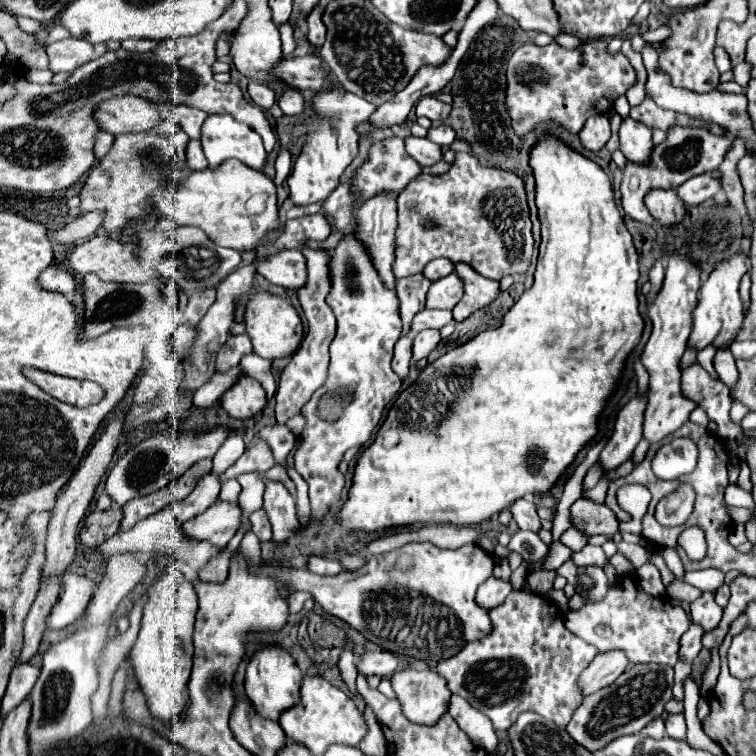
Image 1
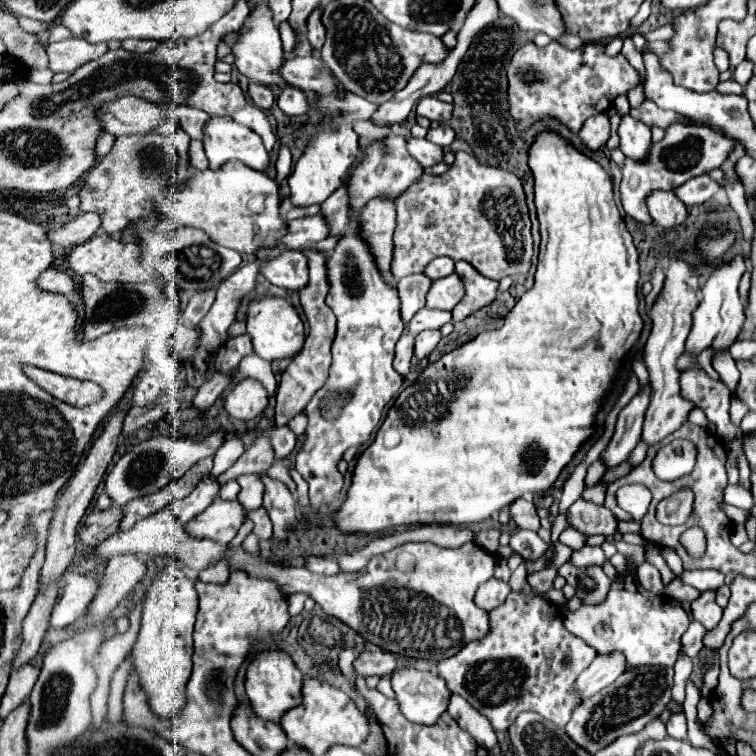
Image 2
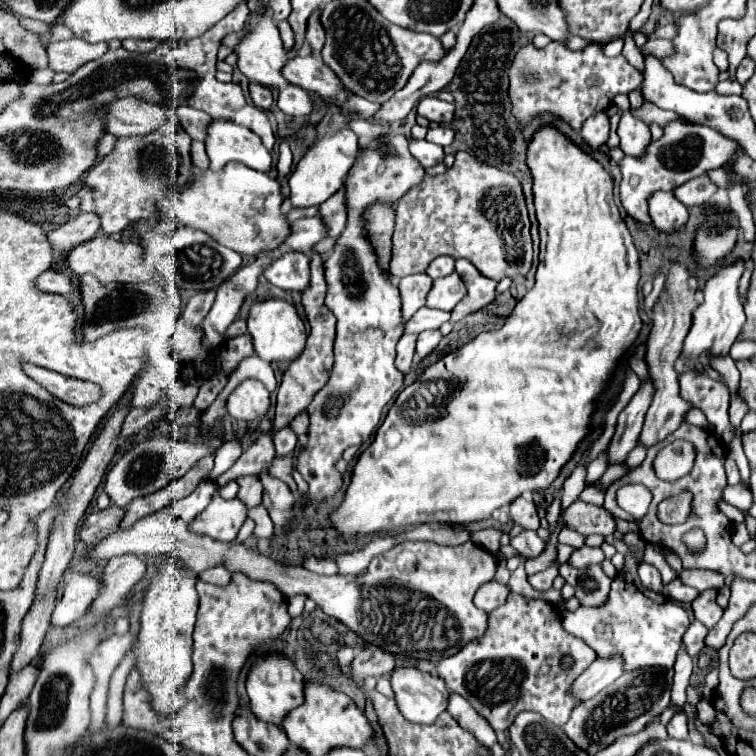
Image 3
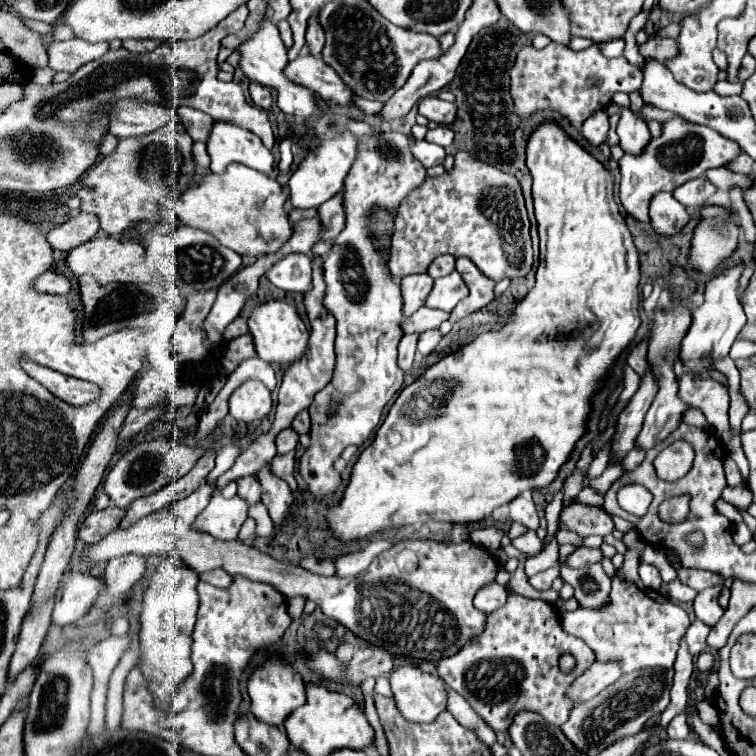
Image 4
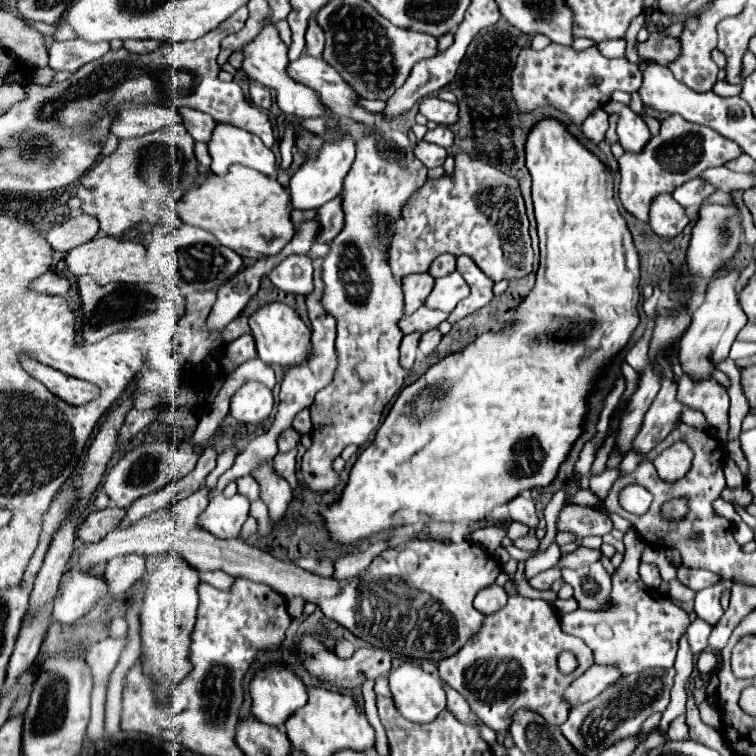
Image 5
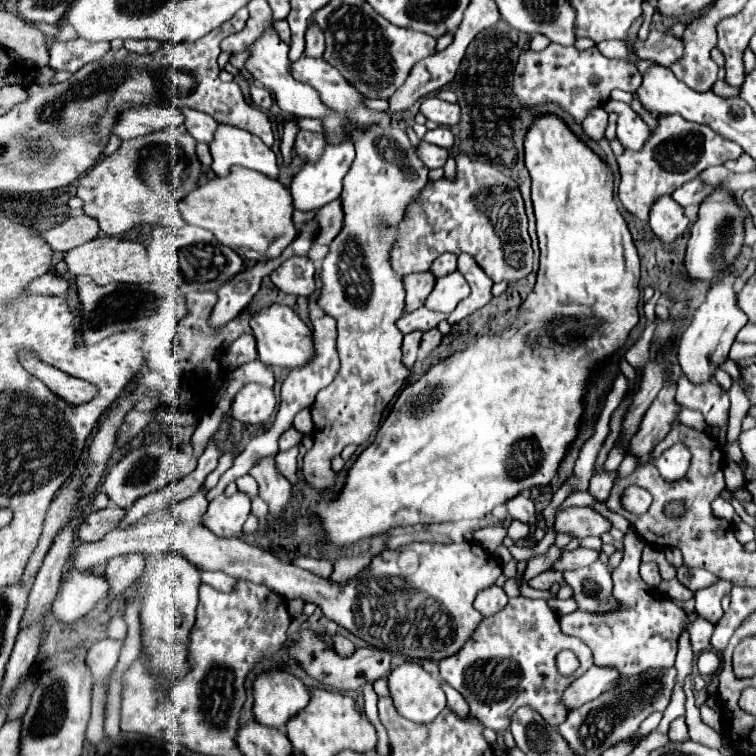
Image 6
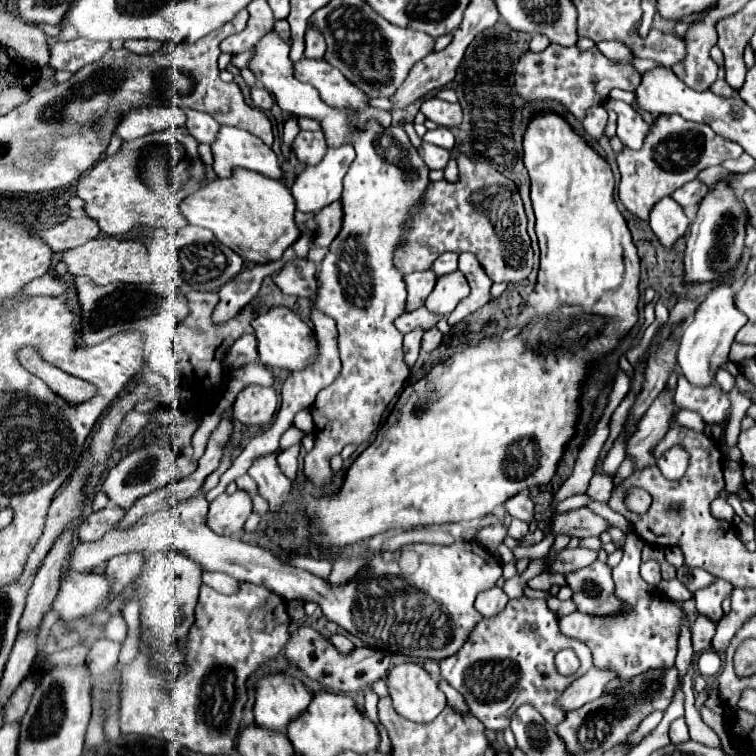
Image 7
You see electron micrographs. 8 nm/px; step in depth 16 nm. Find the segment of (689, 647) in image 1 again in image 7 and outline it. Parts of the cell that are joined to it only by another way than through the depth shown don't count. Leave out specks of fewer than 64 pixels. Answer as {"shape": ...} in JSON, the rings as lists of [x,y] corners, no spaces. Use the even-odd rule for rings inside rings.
{"shape":[[[698,616],[698,620],[692,624],[692,644],[694,644],[696,654],[710,650],[712,636],[716,632],[716,624],[718,622],[708,618],[708,616]]]}

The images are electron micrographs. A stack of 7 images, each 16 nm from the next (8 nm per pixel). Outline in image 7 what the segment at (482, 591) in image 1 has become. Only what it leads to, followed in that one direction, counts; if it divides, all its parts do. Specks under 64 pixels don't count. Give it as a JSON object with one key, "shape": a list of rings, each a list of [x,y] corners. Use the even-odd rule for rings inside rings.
{"shape":[[[494,586],[494,588],[488,588],[488,590],[480,592],[480,596],[476,598],[476,610],[484,618],[490,618],[490,616],[496,616],[498,612],[502,612],[506,602],[508,602],[508,596],[504,594],[504,590]]]}

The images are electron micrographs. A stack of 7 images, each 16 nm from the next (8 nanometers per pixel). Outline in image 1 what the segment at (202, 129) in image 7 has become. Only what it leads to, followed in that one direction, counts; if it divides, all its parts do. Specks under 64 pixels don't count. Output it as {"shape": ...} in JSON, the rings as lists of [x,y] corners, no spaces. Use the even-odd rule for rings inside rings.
{"shape":[[[156,104],[160,108],[160,112],[164,112],[164,118],[176,118],[176,122],[184,128],[184,132],[190,138],[198,138],[200,140],[200,128],[204,124],[204,120],[208,118],[206,112],[196,110],[192,106],[170,106],[170,104]]]}

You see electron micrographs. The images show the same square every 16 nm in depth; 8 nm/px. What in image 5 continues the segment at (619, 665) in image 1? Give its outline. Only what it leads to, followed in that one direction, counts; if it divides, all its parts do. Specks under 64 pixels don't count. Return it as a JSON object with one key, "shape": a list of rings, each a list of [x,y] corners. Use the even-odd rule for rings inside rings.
{"shape":[[[594,664],[592,668],[588,668],[588,672],[584,672],[580,678],[576,678],[568,686],[568,692],[564,692],[564,700],[568,700],[570,708],[576,708],[596,698],[602,690],[606,690],[618,678],[620,678],[620,670],[612,668],[612,664],[610,666]]]}

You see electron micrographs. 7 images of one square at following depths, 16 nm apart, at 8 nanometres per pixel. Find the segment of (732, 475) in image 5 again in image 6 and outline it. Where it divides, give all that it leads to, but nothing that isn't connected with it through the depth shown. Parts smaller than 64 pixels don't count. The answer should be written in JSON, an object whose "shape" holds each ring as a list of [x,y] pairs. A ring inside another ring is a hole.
{"shape":[[[726,459],[723,463],[723,472],[726,489],[735,491],[745,485],[743,472],[734,461]]]}

